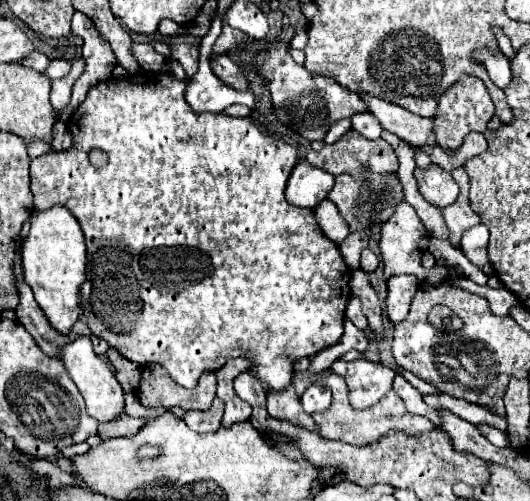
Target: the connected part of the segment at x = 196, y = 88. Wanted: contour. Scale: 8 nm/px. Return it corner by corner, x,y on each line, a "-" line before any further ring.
220,18
212,21
209,33
202,39
199,46
200,68
192,78
188,78
188,84
186,84
184,96
186,96
186,102
190,104
190,108
194,112
220,114
220,112
224,112
224,108
228,108
232,104
244,104
244,106
250,106
250,108
254,108
254,104
256,104
254,94
250,90
240,92
240,90
226,86
224,82
220,82
214,76
214,72
210,68
209,56
222,31
222,24

